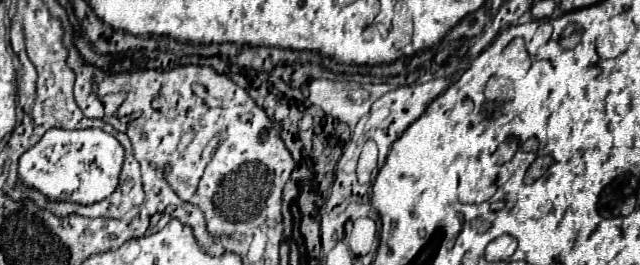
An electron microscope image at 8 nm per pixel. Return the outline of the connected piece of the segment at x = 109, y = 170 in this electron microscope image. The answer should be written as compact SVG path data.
M100 128L84 130L48 130L38 144L20 156L18 176L24 184L48 194L52 200L72 200L92 204L110 196L118 186L118 172L122 168L124 148L120 142Z

